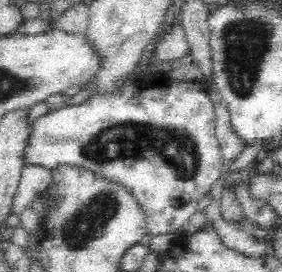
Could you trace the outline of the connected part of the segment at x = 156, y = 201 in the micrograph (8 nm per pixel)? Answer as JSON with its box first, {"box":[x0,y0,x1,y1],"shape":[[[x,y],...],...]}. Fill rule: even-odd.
{"box":[25,82,223,234],"shape":[[[176,82],[143,89],[124,84],[117,91],[96,94],[81,105],[51,110],[32,124],[25,147],[25,164],[53,170],[60,165],[81,166],[130,190],[146,214],[148,234],[178,233],[197,212],[198,200],[209,193],[223,171],[223,153],[215,136],[212,101],[202,82]]]}

